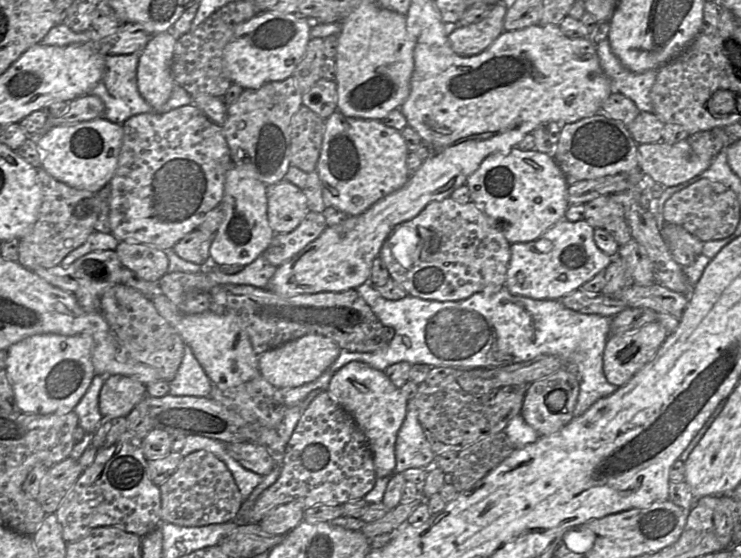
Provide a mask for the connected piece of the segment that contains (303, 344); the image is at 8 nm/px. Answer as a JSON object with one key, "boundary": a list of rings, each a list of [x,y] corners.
{"boundary":[[[307,334],[272,348],[258,357],[260,375],[278,389],[295,388],[316,380],[339,355],[340,348],[321,334]]]}

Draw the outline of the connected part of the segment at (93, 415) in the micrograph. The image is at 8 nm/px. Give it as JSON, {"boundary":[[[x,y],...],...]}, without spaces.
{"boundary":[[[96,375],[87,392],[74,409],[79,418],[79,426],[86,433],[94,434],[103,418],[99,409],[99,395],[105,379],[105,376]]]}

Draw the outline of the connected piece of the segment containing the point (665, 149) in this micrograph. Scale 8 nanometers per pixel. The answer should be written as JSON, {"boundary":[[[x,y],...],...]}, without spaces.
{"boundary":[[[687,140],[676,144],[658,142],[639,144],[637,160],[649,182],[673,187],[700,175],[711,164],[701,160]]]}

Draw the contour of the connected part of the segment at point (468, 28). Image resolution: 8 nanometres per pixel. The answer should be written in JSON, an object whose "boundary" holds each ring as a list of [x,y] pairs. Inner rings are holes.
{"boundary":[[[508,2],[493,5],[481,21],[452,30],[448,35],[452,50],[460,56],[474,56],[486,50],[504,31]]]}

